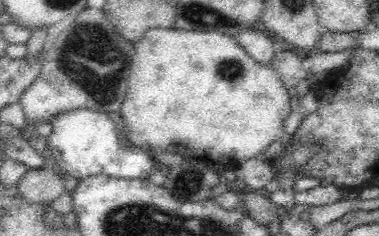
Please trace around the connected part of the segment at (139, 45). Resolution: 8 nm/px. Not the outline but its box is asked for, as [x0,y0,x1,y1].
[120,29,291,167]

